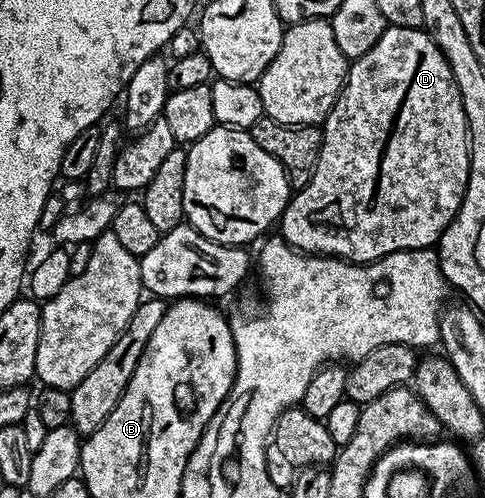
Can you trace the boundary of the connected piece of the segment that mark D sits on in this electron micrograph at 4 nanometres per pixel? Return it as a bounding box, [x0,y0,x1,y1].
[279,25,469,261]

